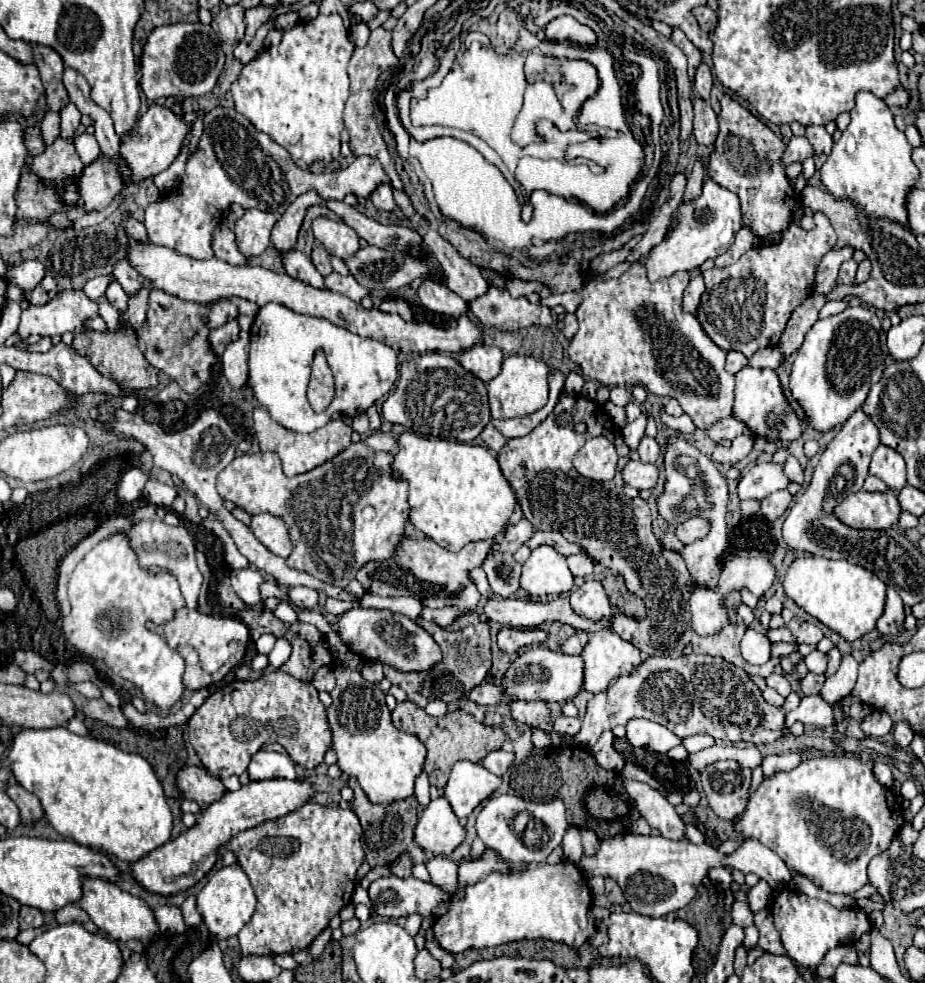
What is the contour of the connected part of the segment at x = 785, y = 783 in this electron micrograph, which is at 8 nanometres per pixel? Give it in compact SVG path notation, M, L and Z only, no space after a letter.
M821 756L821 758L811 758L811 760L801 762L801 764L799 764L797 768L793 768L791 772L777 772L777 774L773 774L771 778L763 778L763 782L757 786L757 790L749 794L745 812L741 812L741 816L737 816L731 824L733 824L733 830L741 834L741 838L759 840L763 846L771 848L779 858L783 858L785 864L787 864L791 870L807 876L813 884L821 886L823 890L835 892L835 894L853 894L855 890L859 890L861 886L867 884L867 866L869 866L869 860L871 860L875 854L887 850L889 844L891 844L891 838L893 838L893 836L897 834L897 830L903 826L903 808L901 808L901 804L897 802L895 794L893 794L889 788L881 786L881 784L877 782L877 778L873 776L873 770L871 770L867 764L863 764L859 758L855 758L855 756Z

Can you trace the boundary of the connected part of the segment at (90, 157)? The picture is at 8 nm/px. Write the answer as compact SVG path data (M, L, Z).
M81 134L79 138L75 138L75 148L83 160L83 164L91 164L97 158L97 140L91 134Z

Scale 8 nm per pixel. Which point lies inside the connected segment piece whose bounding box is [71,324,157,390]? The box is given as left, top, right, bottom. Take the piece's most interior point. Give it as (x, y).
(118, 355)

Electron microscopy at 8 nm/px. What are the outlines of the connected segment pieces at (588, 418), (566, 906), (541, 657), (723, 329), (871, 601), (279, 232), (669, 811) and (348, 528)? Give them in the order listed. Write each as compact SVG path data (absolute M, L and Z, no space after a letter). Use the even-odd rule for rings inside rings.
M561 392L555 410L527 436L511 438L497 458L505 478L517 494L525 518L537 530L557 530L569 542L581 544L581 548L585 548L595 562L623 576L627 590L645 602L647 618L639 624L641 640L631 640L643 654L681 656L695 652L721 656L727 662L743 668L749 676L769 676L775 670L777 662L768 661L762 666L754 666L741 656L739 642L747 630L745 626L729 624L717 636L697 636L691 630L689 594L695 582L681 556L663 556L663 546L651 528L651 512L647 502L641 498L627 498L621 492L625 484L621 480L621 470L630 460L629 448L599 404L577 394ZM577 422L587 424L585 434L575 432L573 426ZM601 434L613 442L618 454L616 474L604 484L583 478L573 468L573 456L577 450L589 438ZM553 514L557 516L557 522L553 522Z
M571 862L555 866L535 864L511 874L493 872L475 886L467 886L465 898L451 904L449 912L435 920L433 932L441 948L457 954L469 948L489 948L515 940L553 940L579 948L587 942L587 914L591 892L579 868Z
M529 648L515 662L511 662L505 674L505 688L519 700L543 700L565 702L573 700L583 688L583 660L581 656L569 656L563 652L551 652L549 648Z
M817 212L815 218L817 218L815 228L809 230L809 232L801 230L799 226L795 226L791 222L789 228L781 234L779 244L753 246L735 264L731 264L727 268L711 268L711 270L703 272L703 280L705 280L707 290L701 296L697 320L701 322L707 336L719 348L737 350L737 352L745 354L747 358L751 358L757 350L779 344L779 338L781 338L781 334L787 326L787 320L789 320L791 312L813 292L813 278L815 278L817 264L833 248L833 240L837 240L837 236L833 232L833 226L829 224L827 216Z
M797 556L787 568L783 590L807 614L829 626L833 632L853 642L871 632L883 614L885 584L861 566L847 560L827 560L819 556Z
M305 192L301 194L293 204L289 204L289 208L285 210L285 214L275 222L273 232L271 232L271 244L275 246L277 252L287 252L295 246L297 242L297 232L301 228L305 210L313 204L321 204L323 200L319 198L317 192Z
M623 776L621 782L627 798L635 804L635 808L653 830L671 840L685 840L685 822L655 788L637 780L627 780Z
M377 430L369 434L365 440L353 442L349 448L345 448L333 460L321 464L319 468L287 478L281 470L281 460L275 452L247 452L237 456L225 470L219 472L217 490L223 496L223 500L231 500L235 506L243 508L251 516L269 512L285 522L295 544L295 552L291 552L291 556L287 558L287 564L291 568L309 572L321 582L345 588L355 578L357 570L367 562L393 558L399 542L405 536L405 522L409 520L409 486L405 478L397 474L393 478L391 464L395 454L397 438L391 432Z

